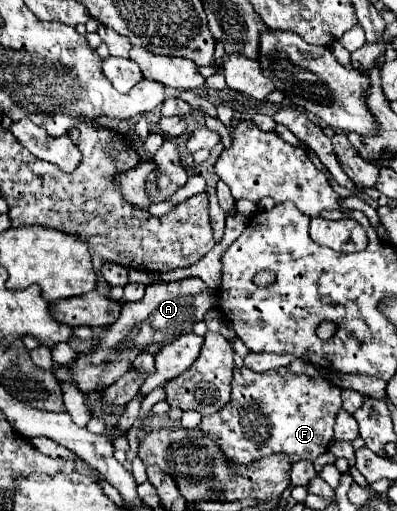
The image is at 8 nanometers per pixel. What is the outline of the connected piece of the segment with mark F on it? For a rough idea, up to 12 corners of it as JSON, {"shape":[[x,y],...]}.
{"shape":[[236,367],[204,417],[230,463],[328,451],[340,387]]}

